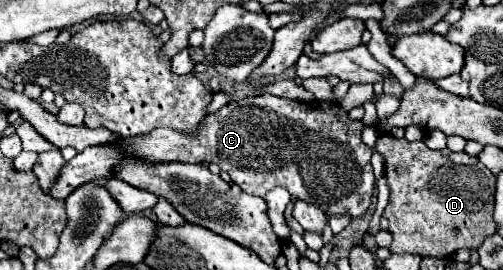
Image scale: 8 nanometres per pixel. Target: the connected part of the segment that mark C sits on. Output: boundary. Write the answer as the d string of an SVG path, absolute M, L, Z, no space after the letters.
M257 95L257 97L245 97L241 101L231 101L229 105L221 107L215 113L209 113L201 125L197 127L195 135L183 135L173 129L153 129L149 135L121 139L117 145L95 145L93 149L85 149L77 153L67 165L61 169L61 175L57 177L55 185L51 187L51 197L65 199L69 197L77 187L99 181L99 179L111 179L113 169L121 165L125 157L135 157L145 163L199 163L209 165L217 163L223 171L231 175L231 181L237 183L245 193L265 197L265 193L273 187L285 187L293 199L301 199L313 205L319 205L321 211L329 217L349 213L353 219L363 215L371 205L371 195L375 189L375 175L371 167L371 149L361 141L363 121L349 119L347 111L335 103L335 101L289 101L275 95Z

